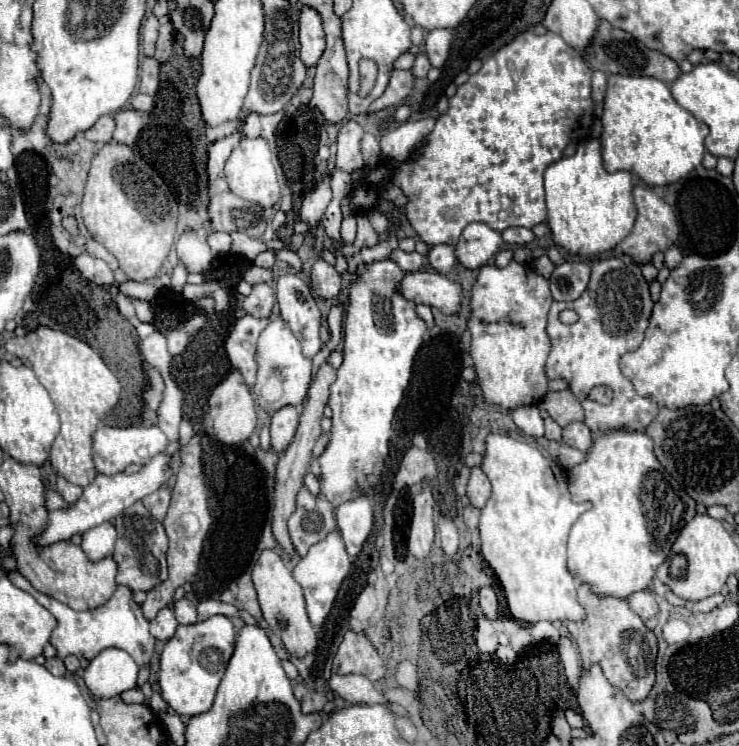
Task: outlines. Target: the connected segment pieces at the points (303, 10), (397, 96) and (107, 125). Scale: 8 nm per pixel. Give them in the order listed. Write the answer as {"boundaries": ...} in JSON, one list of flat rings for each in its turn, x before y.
{"boundaries":[[[300,6,300,58,306,68,318,64,324,52,324,30,318,12,308,6]],[[394,70,386,92,370,106,370,112,378,112,382,108,402,104,402,100,406,100,408,94,412,92,414,82,416,82,416,78,414,78,414,74,410,70]],[[102,116,98,118,98,122,84,132,84,136,92,142,110,142,112,134,114,134,114,118,112,116]]]}

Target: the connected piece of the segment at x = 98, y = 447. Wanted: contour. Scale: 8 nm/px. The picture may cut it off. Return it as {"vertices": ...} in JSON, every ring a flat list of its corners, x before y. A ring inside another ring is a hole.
{"vertices":[[130,426,130,428,98,428,94,434,94,464,102,474,122,472,130,464,148,462,154,454,162,452,168,446,168,438,160,432,158,426]]}

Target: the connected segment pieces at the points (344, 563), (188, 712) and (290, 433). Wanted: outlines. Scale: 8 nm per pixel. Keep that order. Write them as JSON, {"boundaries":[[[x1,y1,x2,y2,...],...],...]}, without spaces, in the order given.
{"boundaries":[[[332,530,324,540,314,544,304,558,300,558,300,562,294,568,294,580,304,590,306,610,308,610,310,622,314,626,320,626,326,620,326,616,332,610,332,604,336,600,336,594,338,594,342,582,350,572,352,572,352,562,350,562,350,556,346,552,346,546,342,542,340,530]],[[212,616,206,622,198,622,194,626,178,626,174,638,166,642,160,654,158,672,162,698,176,714,190,718,212,708,216,688,234,650,234,638,234,626,226,616]],[[284,406,282,410,272,414,272,426,270,426,270,438,272,448,276,452,284,452,286,446,292,442,298,428,298,408]]]}

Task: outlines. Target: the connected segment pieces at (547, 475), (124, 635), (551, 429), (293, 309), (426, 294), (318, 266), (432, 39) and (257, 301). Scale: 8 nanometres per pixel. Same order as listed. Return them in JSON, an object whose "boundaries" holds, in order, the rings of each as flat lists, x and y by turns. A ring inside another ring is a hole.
{"boundaries":[[[490,434,486,438,486,454,482,462,484,474,492,482,492,496,488,504,482,508,480,516,480,540,482,540,482,556,496,572,512,616,520,622,532,624,538,620,582,620,586,618,586,610,578,602,578,580,570,574,566,566,566,544,568,534,574,522,582,512,590,508,590,504,576,504,570,500,566,472,552,458,542,456,542,452,522,440,516,440,508,434]],[[10,572,8,578,10,578,10,582,14,586,18,586,20,590,26,590,28,594,32,594,56,618,58,626,52,632,50,644,56,648,58,658,66,658,68,654,74,654,76,658,92,660,92,656,96,656,98,652,106,650,108,646,114,646,114,648,126,650,138,662,138,666,144,666,144,664,150,662,156,640,150,636,148,622,146,622,146,618,142,614,142,608,132,600,132,592,126,586,118,586,114,596,106,604,102,604,102,606,98,606,94,610,76,612,70,606,66,606,66,604,62,604,62,602,34,590,30,586,30,582,26,578,22,578,18,572]],[[546,418,544,422,546,422,546,438,560,442,562,440,562,428,552,418]],[[296,274,280,276,276,280,276,286,278,286,278,306,284,322,300,338,302,352,308,358,314,358,322,346,318,336,322,316,310,288]],[[408,272,402,276,396,290,402,292,406,300,440,308,444,314,458,312,462,302,462,288,440,272]],[[318,258,314,262,310,278,312,278,312,286,314,286,314,290,316,290,318,296,332,300,332,298,336,298,340,294,340,288,342,288,340,274,324,258]],[[432,30,426,36,426,54,434,68,442,68,450,56,450,48,454,42,452,30]],[[254,284,250,296,244,300,244,310,254,318,270,318,274,298,276,294,268,284]]]}

